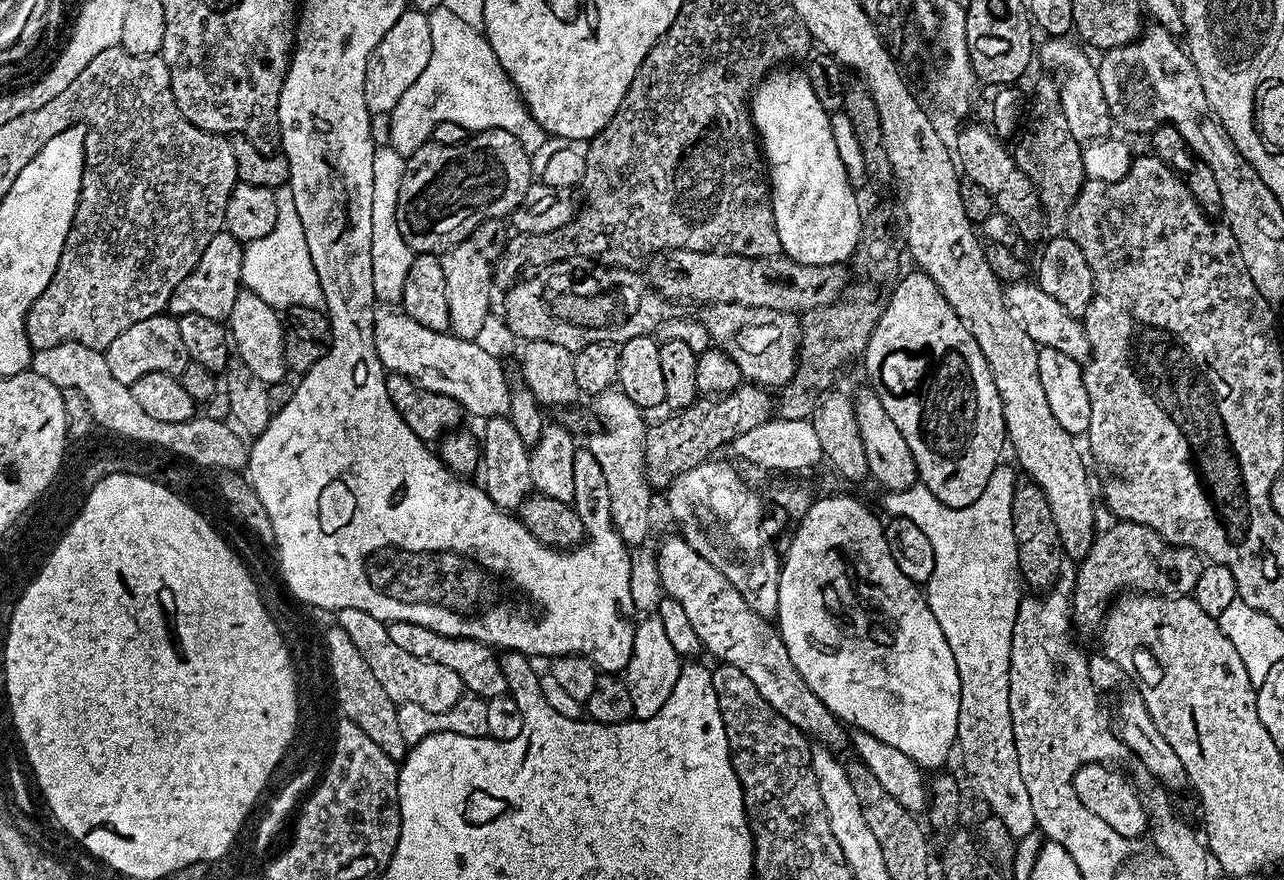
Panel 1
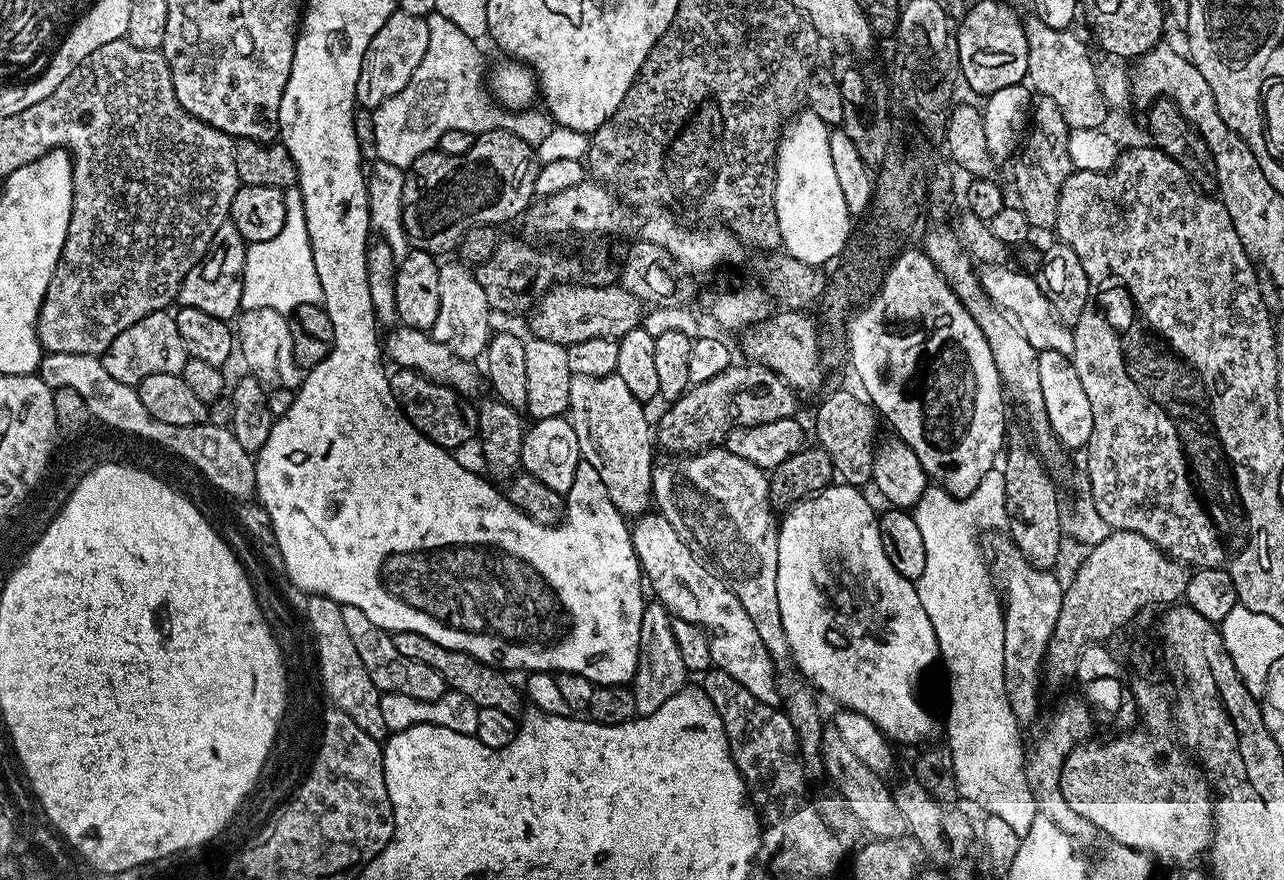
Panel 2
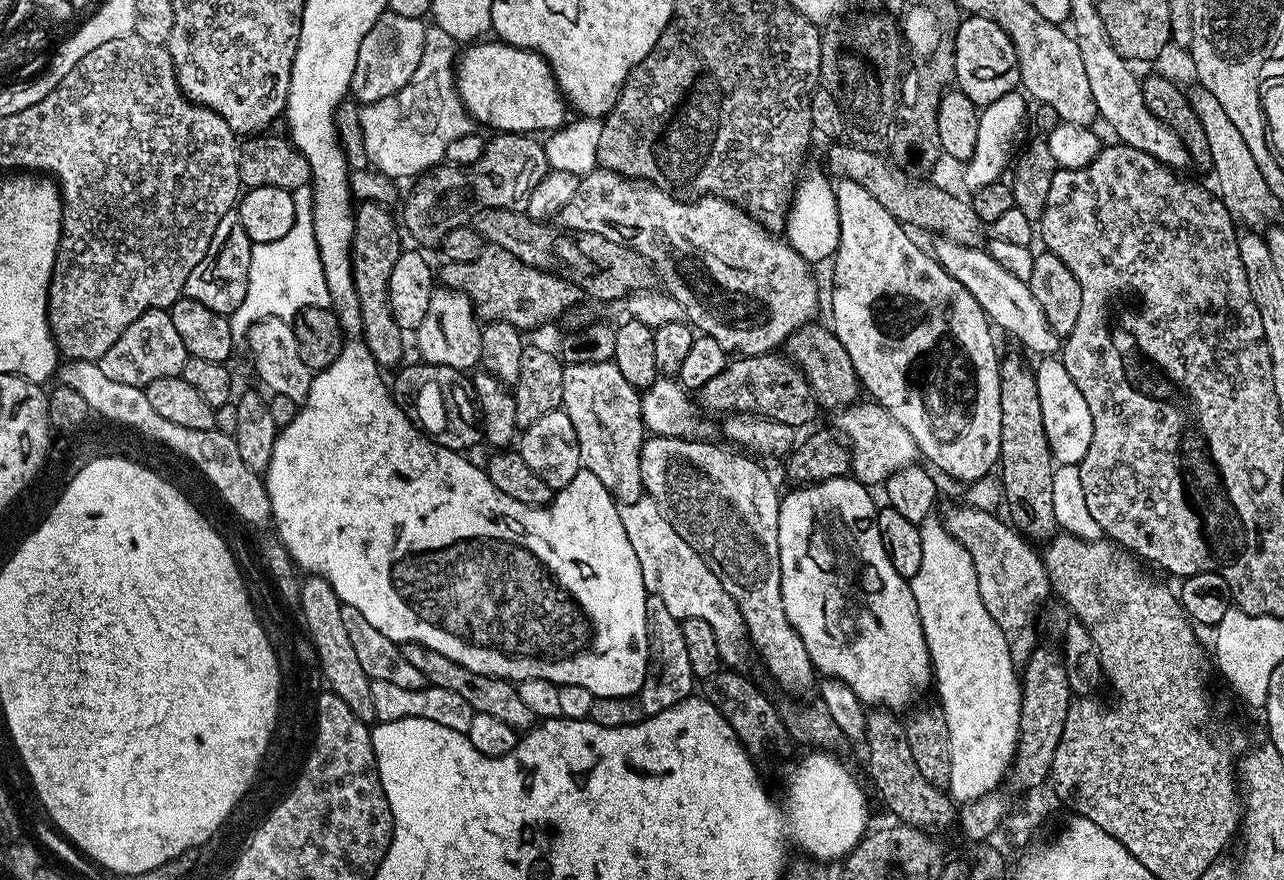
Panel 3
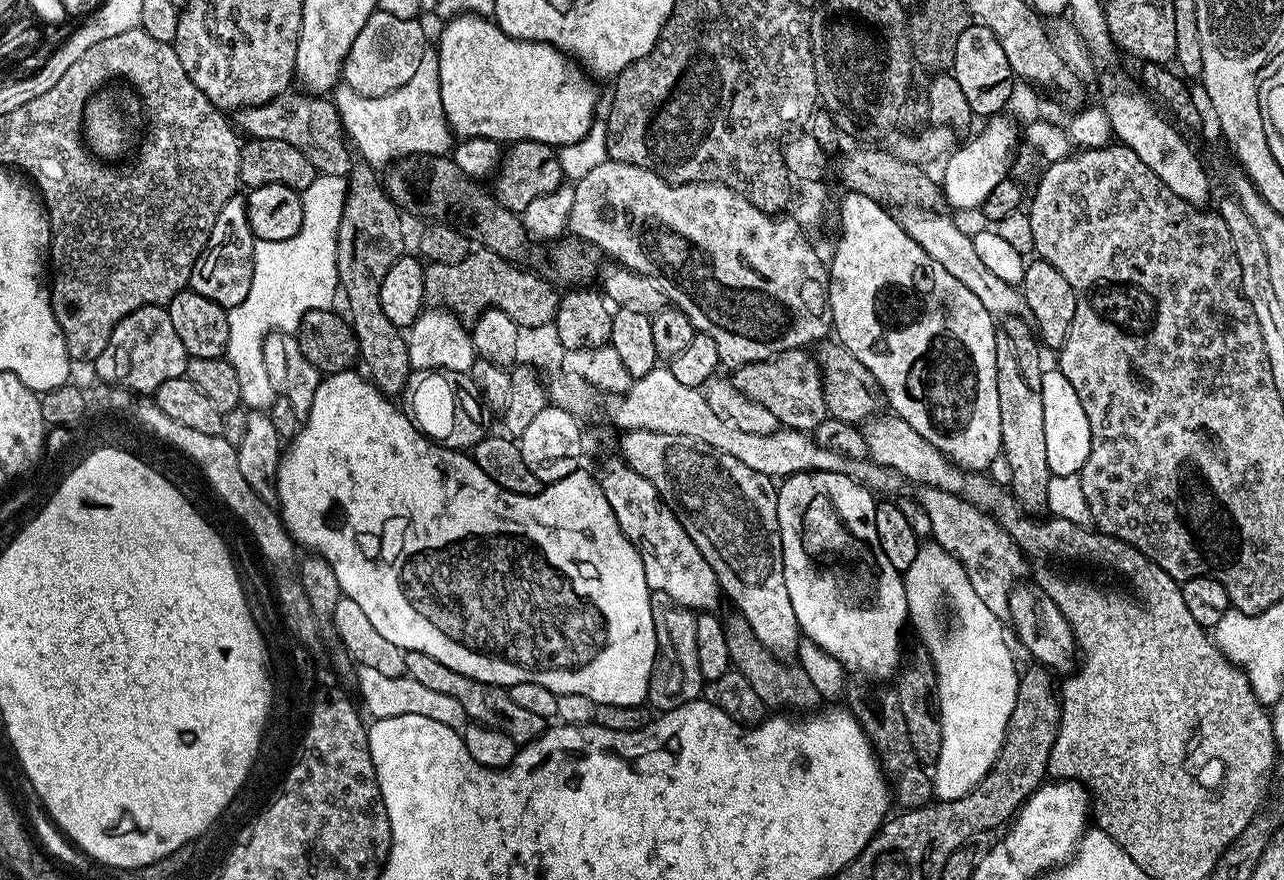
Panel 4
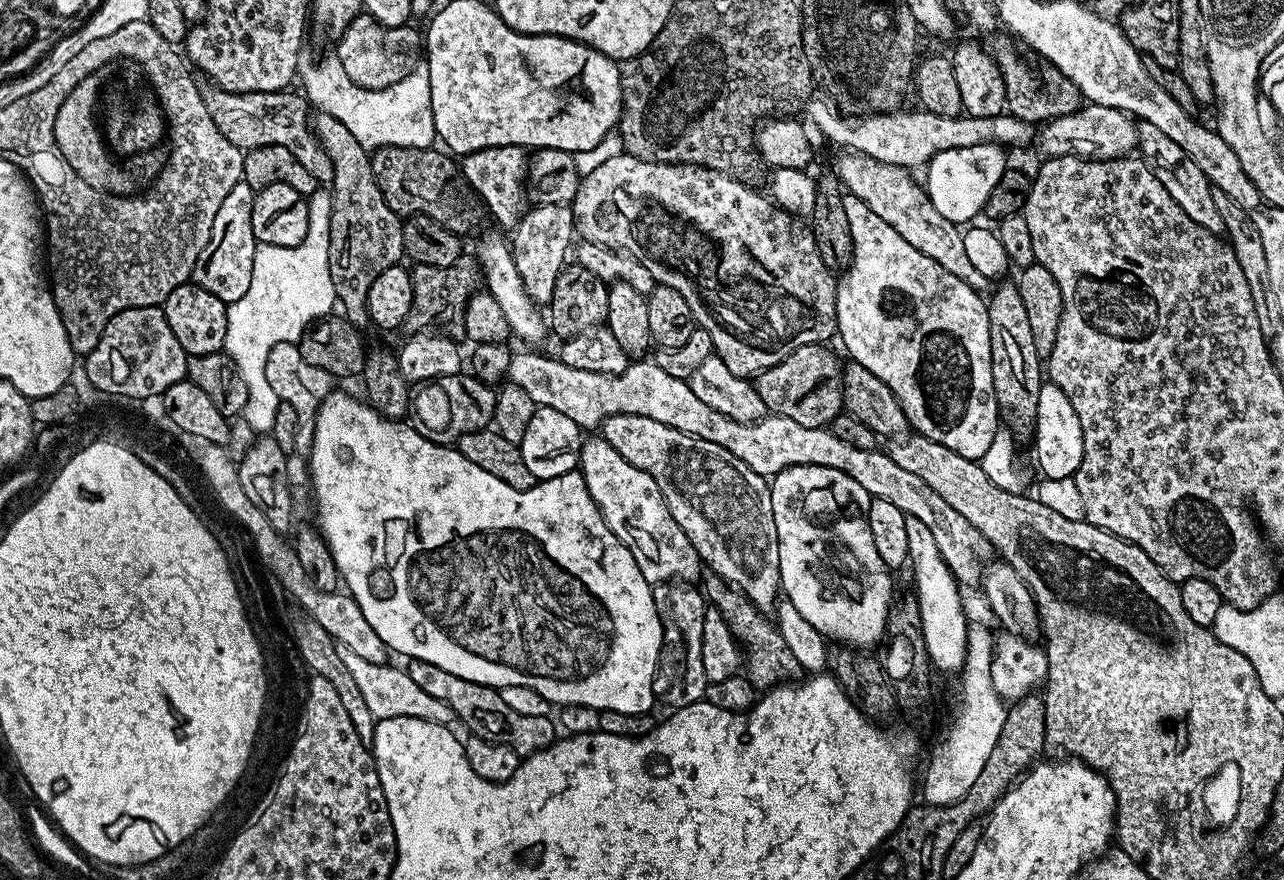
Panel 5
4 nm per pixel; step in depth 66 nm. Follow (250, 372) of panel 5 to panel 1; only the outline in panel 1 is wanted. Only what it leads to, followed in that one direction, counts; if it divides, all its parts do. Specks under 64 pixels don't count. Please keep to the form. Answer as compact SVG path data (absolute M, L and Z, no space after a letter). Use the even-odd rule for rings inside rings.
M285 186L275 189L278 218L274 218L274 230L266 238L258 238L244 248L244 261L240 279L249 292L258 294L262 302L277 310L293 308L324 308L322 286L318 274L310 262L310 250L306 246L306 234L298 218L298 209L294 207L294 194Z

